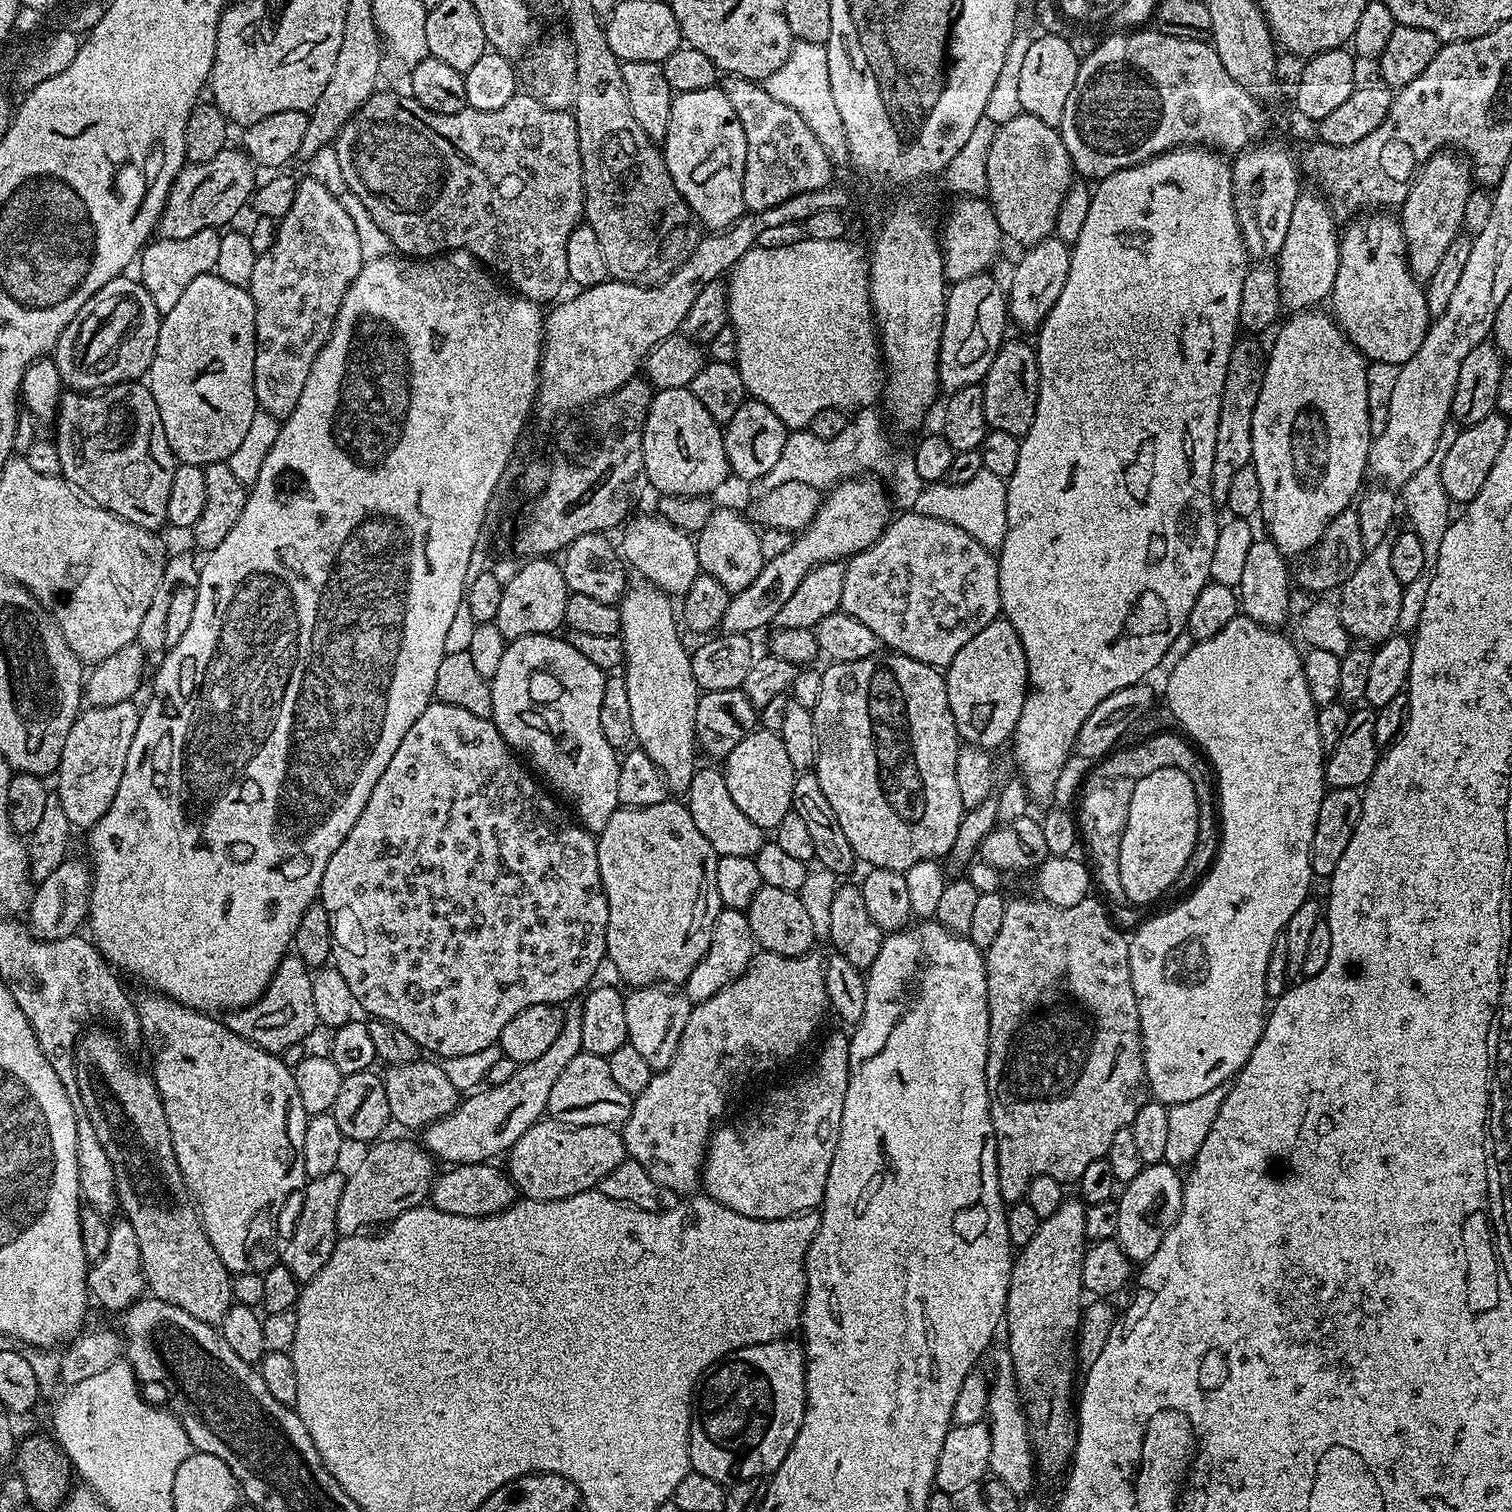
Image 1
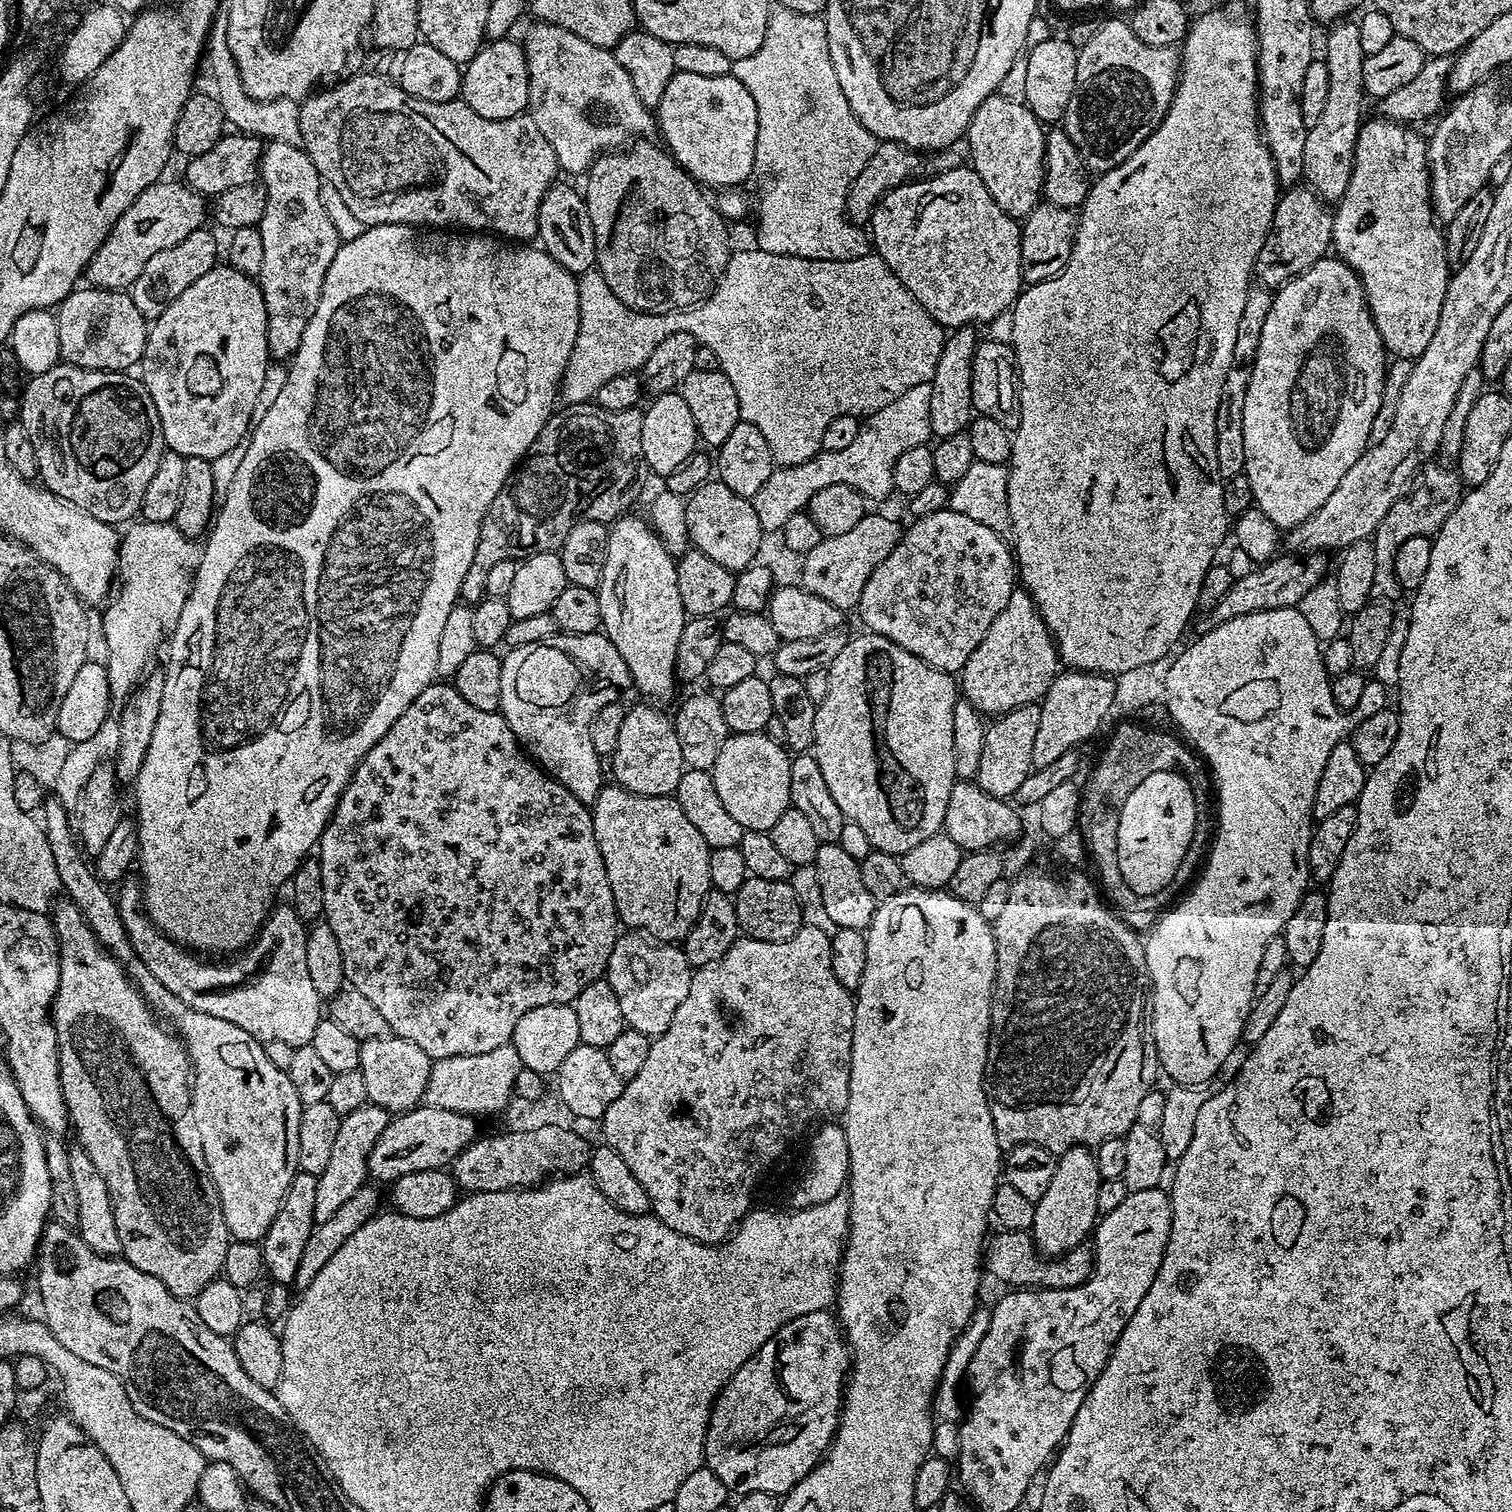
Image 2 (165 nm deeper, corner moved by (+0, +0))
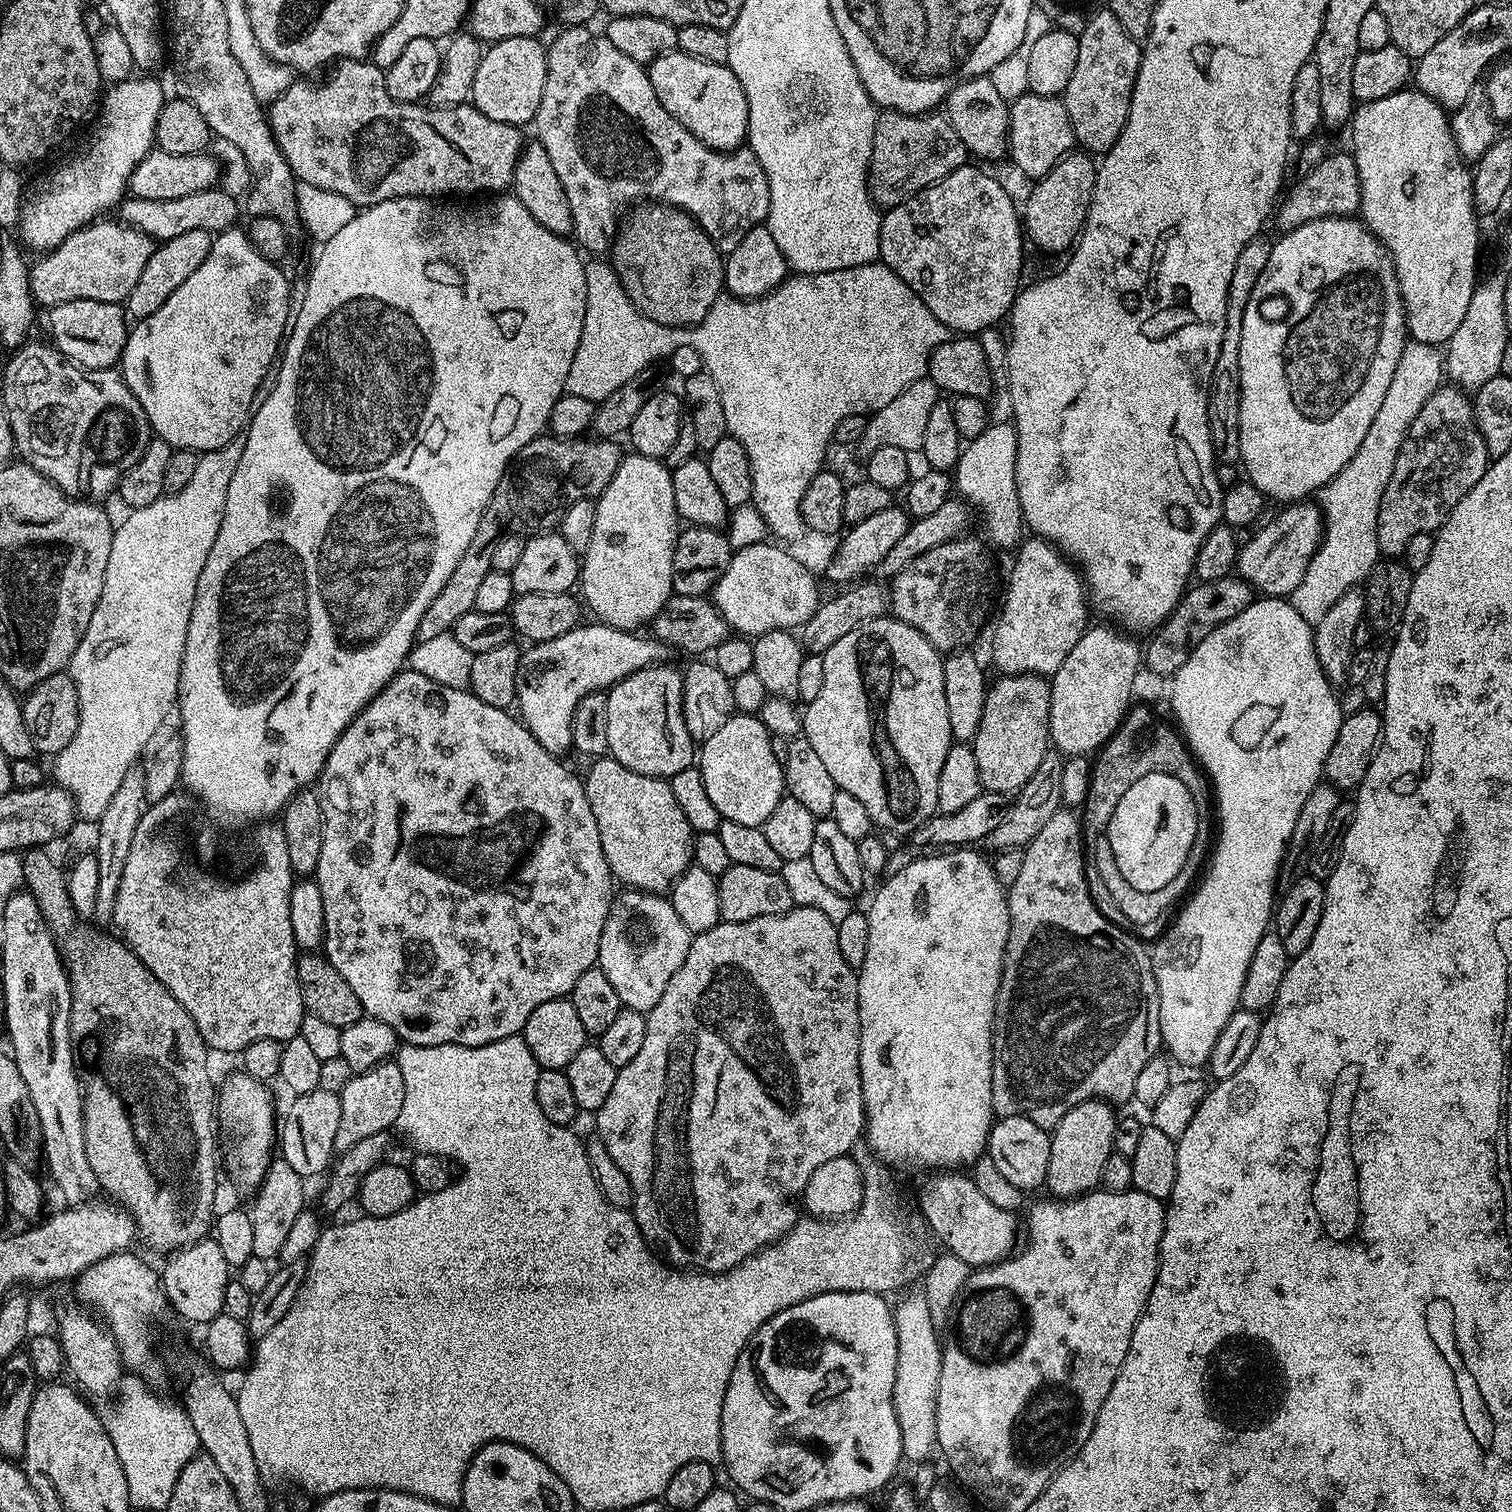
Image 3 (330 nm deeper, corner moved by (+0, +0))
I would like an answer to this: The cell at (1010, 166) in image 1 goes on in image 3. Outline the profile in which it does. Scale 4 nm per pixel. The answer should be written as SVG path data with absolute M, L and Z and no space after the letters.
M991 75L976 76L973 80L964 80L958 86L954 86L950 90L946 101L946 118L952 124L954 134L958 134L962 142L965 144L967 151L974 157L981 156L984 160L1000 160L1005 159L1008 152L1008 109L1009 101L1002 98L1002 94L998 94L998 89L994 87Z

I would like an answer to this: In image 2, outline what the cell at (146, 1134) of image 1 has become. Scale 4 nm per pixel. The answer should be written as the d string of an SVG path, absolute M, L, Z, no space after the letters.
M67 898L55 901L50 912L52 928L56 931L56 942L60 946L60 973L58 974L58 990L52 1003L52 1022L56 1025L56 1041L58 1042L58 1066L60 1067L60 1081L62 1082L62 1098L66 1102L66 1110L74 1136L78 1139L79 1147L94 1162L98 1174L102 1174L106 1182L106 1190L110 1190L110 1202L114 1206L114 1222L118 1225L118 1242L123 1259L129 1260L135 1268L142 1270L142 1274L150 1274L150 1278L158 1278L170 1294L178 1298L191 1301L211 1280L217 1279L223 1273L226 1262L226 1250L230 1243L226 1218L222 1218L222 1206L218 1198L218 1190L214 1182L208 1177L207 1171L198 1163L203 1161L202 1138L198 1134L198 1126L194 1126L192 1113L192 1089L190 1087L190 1065L188 1051L184 1049L184 1041L169 1030L158 1019L152 1007L144 1001L132 979L127 974L125 965L115 956L110 955L98 942L98 938L90 930L77 904Z

